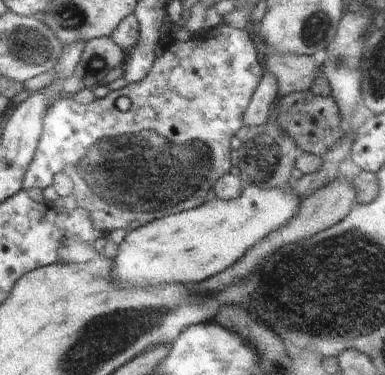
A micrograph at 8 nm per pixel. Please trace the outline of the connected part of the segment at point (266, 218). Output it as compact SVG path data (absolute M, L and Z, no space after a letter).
M288 184L264 190L258 186L242 187L237 198L218 198L214 194L200 206L173 213L163 218L155 219L149 224L140 226L126 234L119 245L118 254L113 259L112 274L120 282L122 288L148 288L148 286L162 286L162 284L194 284L219 274L231 268L244 254L248 254L254 246L264 242L270 234L276 234L280 226L288 226L292 218L296 218L296 210L300 210L300 198L288 190Z

